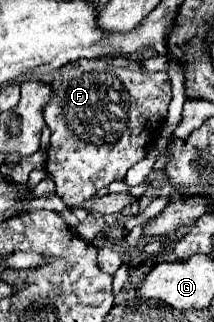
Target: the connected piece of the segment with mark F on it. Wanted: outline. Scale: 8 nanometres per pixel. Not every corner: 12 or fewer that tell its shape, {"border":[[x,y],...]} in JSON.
{"border":[[129,57],[53,73],[47,173],[63,203],[147,157],[171,81]]}

